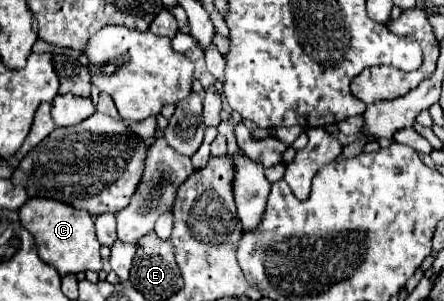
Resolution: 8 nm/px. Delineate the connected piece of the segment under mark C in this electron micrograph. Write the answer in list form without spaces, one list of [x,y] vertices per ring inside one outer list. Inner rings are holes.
[[[33,197],[21,209],[21,225],[33,233],[39,249],[39,257],[57,269],[63,277],[67,273],[81,273],[81,271],[101,271],[101,255],[99,255],[99,241],[93,227],[93,217],[87,211],[71,209],[71,205],[63,205],[59,201]]]

